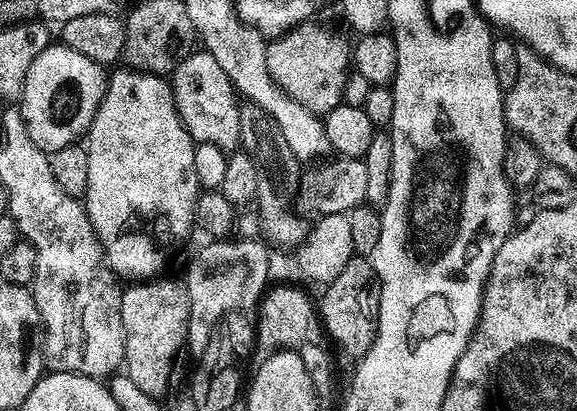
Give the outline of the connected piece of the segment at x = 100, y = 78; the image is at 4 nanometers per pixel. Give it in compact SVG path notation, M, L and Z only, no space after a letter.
M65 45L45 47L28 68L28 77L24 77L20 110L28 137L47 153L67 149L77 139L79 142L96 117L96 109L106 92L107 78L103 64L88 61L84 53L76 53L76 49Z

